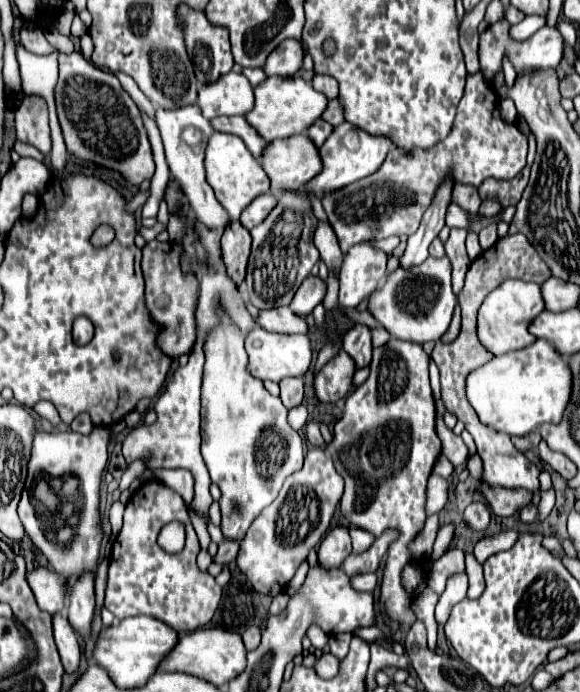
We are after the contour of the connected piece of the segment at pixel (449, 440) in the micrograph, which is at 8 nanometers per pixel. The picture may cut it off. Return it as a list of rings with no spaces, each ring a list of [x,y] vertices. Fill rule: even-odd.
[[[437,417],[437,435],[443,443],[443,455],[453,463],[453,465],[463,465],[469,457],[467,447],[461,437],[457,437],[453,431],[449,431],[443,423],[443,417]]]

